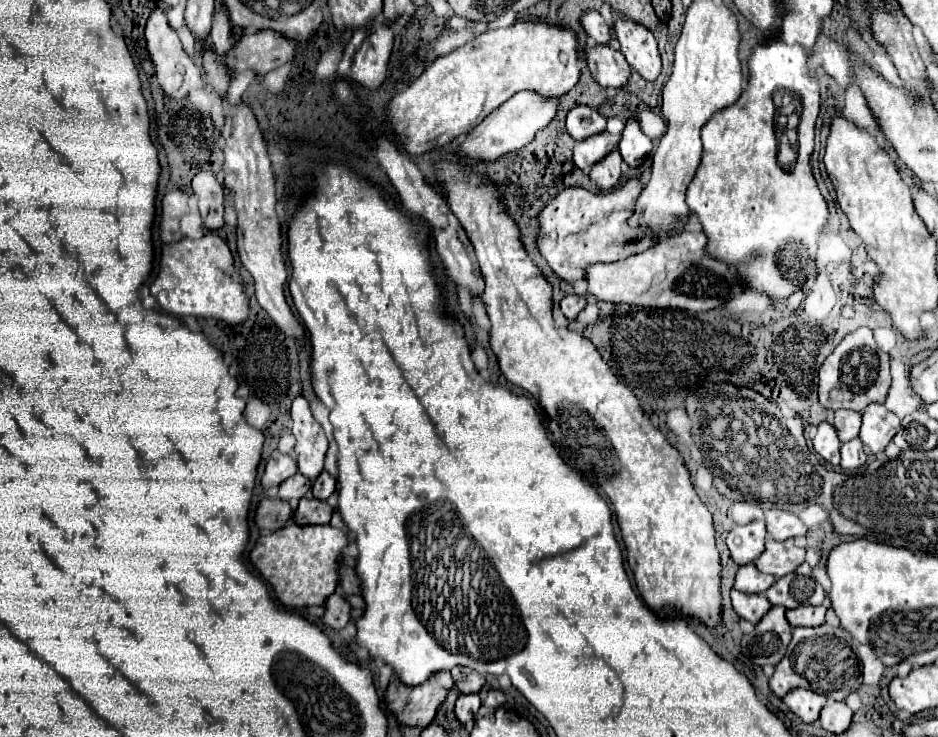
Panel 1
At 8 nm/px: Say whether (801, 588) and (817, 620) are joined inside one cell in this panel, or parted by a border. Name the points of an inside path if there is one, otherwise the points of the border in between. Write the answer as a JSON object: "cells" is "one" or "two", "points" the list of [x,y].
{"cells":"two","points":[[787,609],[799,608],[803,605],[822,605]]}

